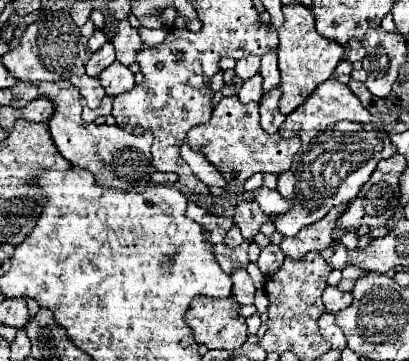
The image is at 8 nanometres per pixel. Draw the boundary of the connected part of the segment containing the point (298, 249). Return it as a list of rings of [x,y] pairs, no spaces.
[[[346,204],[336,206],[320,222],[314,222],[312,226],[306,226],[294,238],[284,238],[280,242],[280,250],[288,258],[302,258],[308,252],[322,252],[322,250],[326,250],[328,246],[334,244],[334,240],[332,240],[334,222],[342,216],[344,210],[346,210]]]

